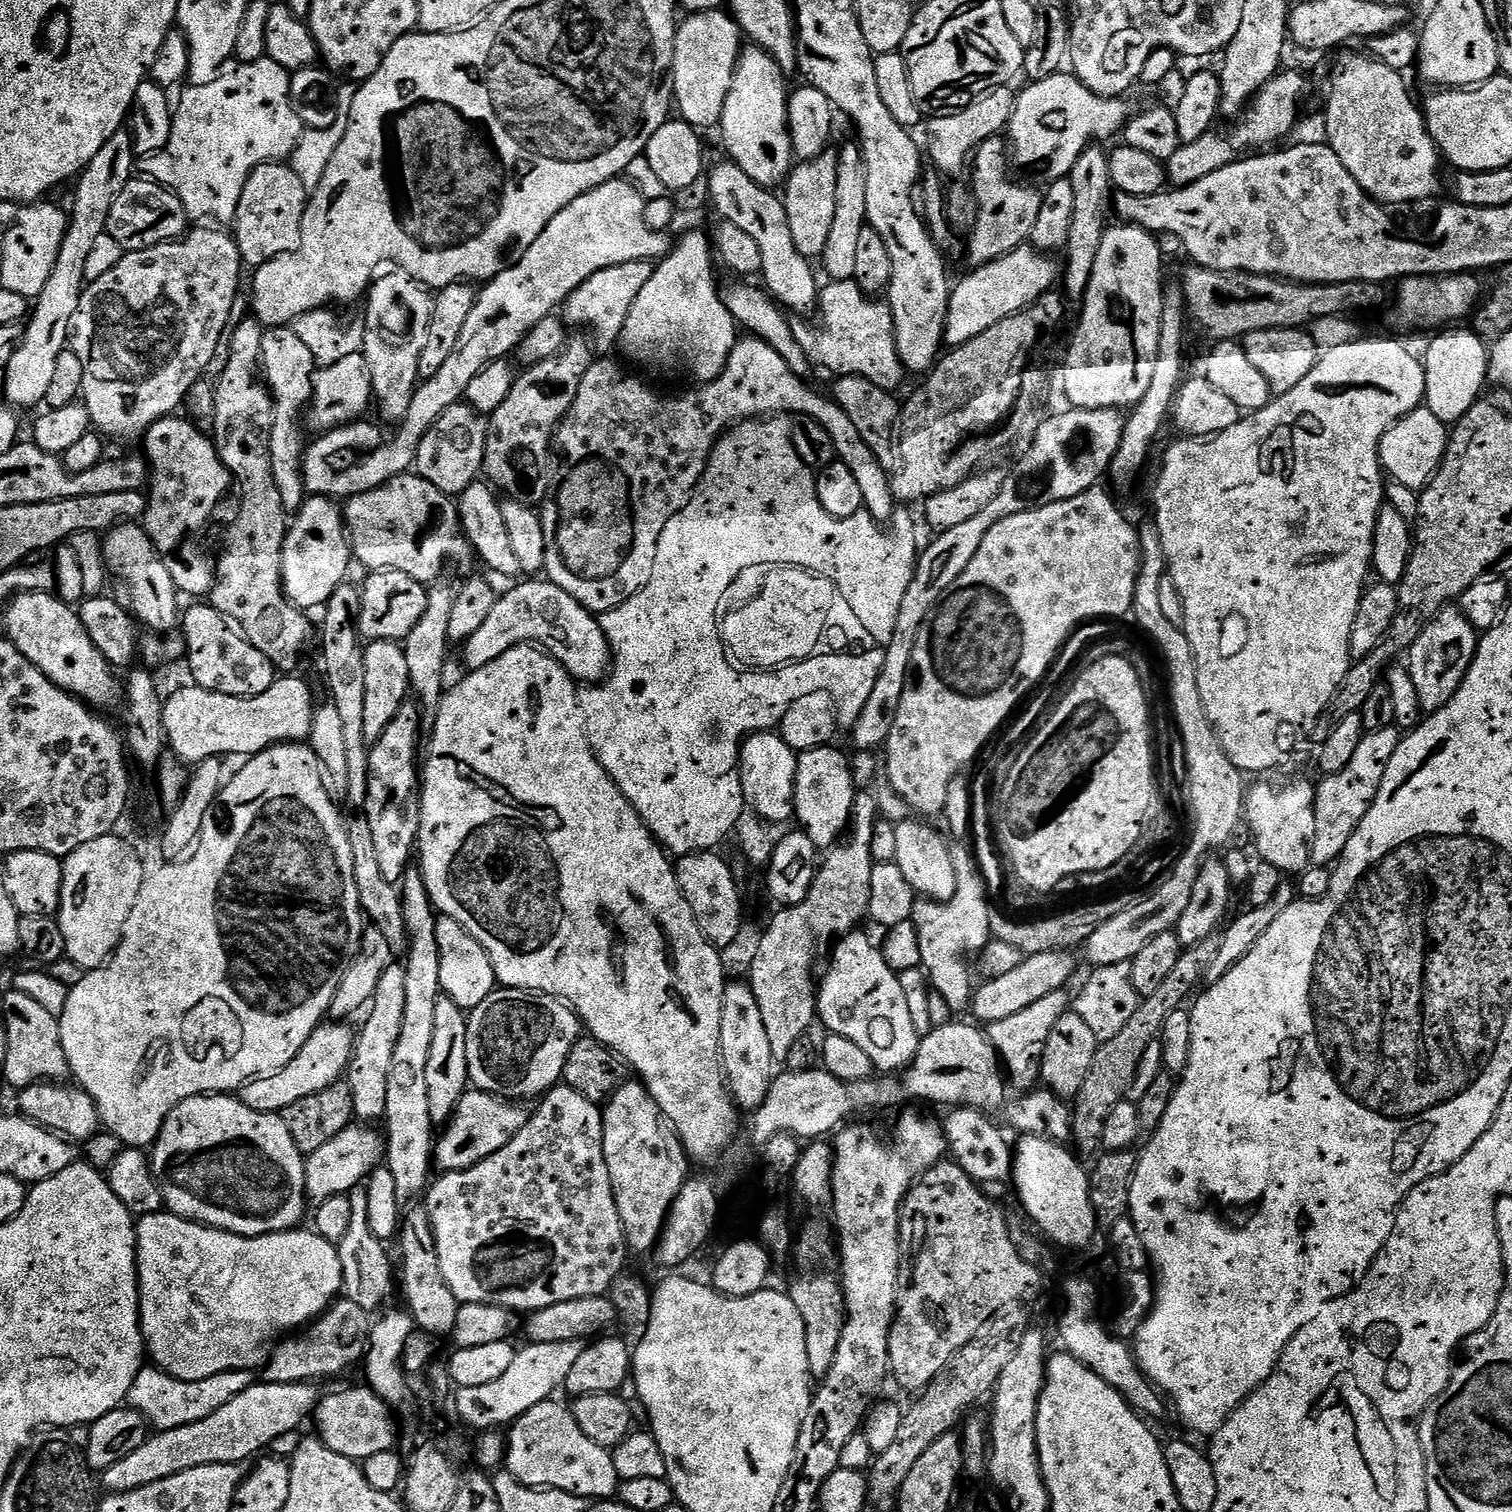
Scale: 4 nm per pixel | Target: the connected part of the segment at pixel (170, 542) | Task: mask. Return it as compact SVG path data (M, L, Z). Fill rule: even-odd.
M173 414L154 422L142 437L144 443L142 452L150 469L150 489L152 488L152 496L150 492L142 520L147 525L148 537L154 542L158 554L166 562L166 570L170 570L170 578L174 578L177 593L184 595L185 592L188 596L196 596L192 598L204 598L211 593L212 585L216 583L213 557L208 557L196 544L184 543L207 526L212 511L219 506L220 499L224 496L224 491L230 488L230 477L224 471L220 455L216 453L215 443L207 435L204 437L195 428L196 424L191 419L179 420L178 417L179 415Z

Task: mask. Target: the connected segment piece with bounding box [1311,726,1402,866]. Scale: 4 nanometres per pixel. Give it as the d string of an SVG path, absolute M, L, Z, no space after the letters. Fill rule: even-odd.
M1393 726L1377 732L1365 732L1362 742L1358 742L1358 750L1350 763L1338 770L1338 774L1324 776L1315 785L1314 828L1311 842L1311 863L1316 866L1332 866L1346 850L1346 842L1358 830L1362 818L1370 810L1374 798L1378 794L1378 786L1382 786L1382 774L1386 774L1386 766L1390 758L1394 758L1394 750L1398 750L1402 739L1400 728Z

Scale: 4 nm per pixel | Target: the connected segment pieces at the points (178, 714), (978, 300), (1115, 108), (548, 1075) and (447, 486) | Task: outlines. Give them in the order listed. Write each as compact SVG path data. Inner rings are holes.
M296 674L281 675L270 686L270 690L262 690L262 694L257 696L218 694L214 690L195 686L178 689L172 697L164 700L164 735L170 752L172 748L171 755L185 765L195 766L204 760L214 760L223 756L251 758L268 748L273 748L275 744L307 741L311 734L314 701L312 702L311 686L298 677Z
M1021 246L988 264L973 267L969 276L962 277L957 284L955 281L948 297L944 344L949 349L962 346L970 338L978 338L982 330L990 330L1002 318L1010 318L1010 314L1021 312L1042 298L1042 294L1053 291L1052 283L1058 280L1058 264L1052 260L1055 259L1038 248Z
M1057 74L1050 78L1033 80L1027 86L1028 89L1022 91L1016 97L1016 105L1012 111L1012 117L1006 129L1006 140L1010 145L1010 160L1013 165L1020 168L1029 168L1032 172L1041 172L1045 176L1045 181L1065 179L1069 175L1085 148L1093 142L1104 142L1112 135L1119 133L1130 119L1127 99L1115 96L1099 96L1094 94L1081 80L1077 80L1075 75Z
M497 987L495 992L490 993L486 998L486 1002L482 1002L482 1006L471 1009L467 1013L468 1029L466 1030L466 1066L468 1067L468 1079L473 1089L481 1092L489 1092L495 1096L502 1096L505 1100L513 1102L528 1102L531 1096L540 1098L549 1090L557 1087L561 1083L564 1075L564 1067L566 1066L566 1058L570 1054L572 1047L576 1045L577 1040L582 1036L582 1025L580 1017L577 1016L575 1008L571 1004L565 1004L559 996L548 996L544 992L527 992L521 988L502 988Z
M467 402L450 406L430 426L430 430L422 438L422 446L418 446L415 475L426 482L438 486L438 490L449 496L459 497L481 475L484 467L484 443L488 437L488 425L482 419L481 413L475 412Z

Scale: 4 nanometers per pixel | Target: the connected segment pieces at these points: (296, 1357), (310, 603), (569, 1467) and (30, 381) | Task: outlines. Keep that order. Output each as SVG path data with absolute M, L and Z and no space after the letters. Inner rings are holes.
M355 1298L344 1299L333 1300L326 1311L316 1317L303 1331L291 1338L281 1339L271 1349L272 1361L268 1364L267 1383L321 1382L320 1380L328 1380L331 1376L342 1375L347 1368L354 1367L356 1363L359 1365L365 1359L370 1331L369 1309L363 1308L360 1301Z
M309 495L299 505L300 513L291 521L288 533L284 539L282 550L282 578L284 579L284 592L289 602L305 610L323 609L324 603L338 590L338 586L349 579L348 567L353 567L354 557L352 545L348 538L348 530L344 522L344 513L341 505L335 499L327 496Z
M544 1400L534 1410L526 1410L511 1425L506 1436L506 1468L519 1483L532 1488L557 1488L591 1502L604 1502L620 1491L621 1478L611 1451L582 1434L567 1403Z
M131 131L115 132L106 146L102 146L102 150L98 150L98 154L90 158L90 162L75 181L76 197L72 200L72 212L70 208L68 233L64 235L62 250L58 250L58 262L54 262L54 270L50 270L46 286L35 297L22 342L14 358L10 358L8 367L2 372L3 399L13 409L32 408L35 404L42 403L56 380L60 355L64 348L66 352L69 347L72 319L76 317L78 302L86 287L86 260L94 250L94 242L106 232L110 206L114 206L114 198L118 198L128 181L133 179L132 163L137 163L137 160L136 151L132 149Z

